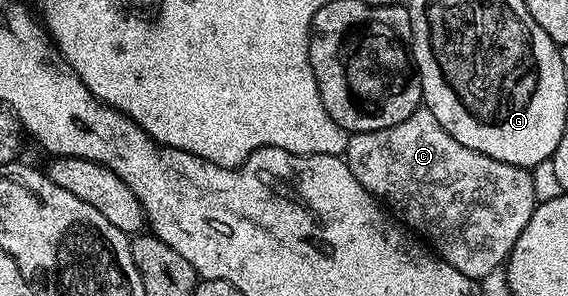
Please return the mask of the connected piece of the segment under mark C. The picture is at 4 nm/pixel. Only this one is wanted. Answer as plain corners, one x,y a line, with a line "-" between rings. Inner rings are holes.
418,108
415,112
411,112
411,116
407,116
407,120
403,120
403,124
395,124
391,128
352,135
343,157
351,168
351,172
355,172
355,180
359,180
359,184
363,188
367,188
367,192
371,192
378,202
388,207
414,235
422,234
422,236
417,236
420,236
432,247
437,257
447,264
451,264
451,268
459,268
459,272
463,272
463,276
474,280
482,280
481,278
495,273
496,270
498,273
504,267
515,240
519,240
519,232
523,232
523,228
527,228
527,220
531,220
533,209
537,207
539,201
537,190
533,187
533,178
529,175
532,173
526,167
503,164
503,160
491,160
491,156
483,156
483,152
475,152
471,148
466,148
464,144
459,144
459,140
455,140
455,136
447,133
443,128
443,124
439,124
439,120
435,120
435,116
431,116
431,112
424,108

